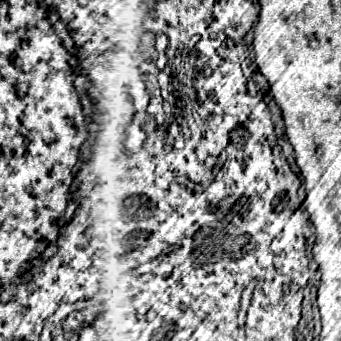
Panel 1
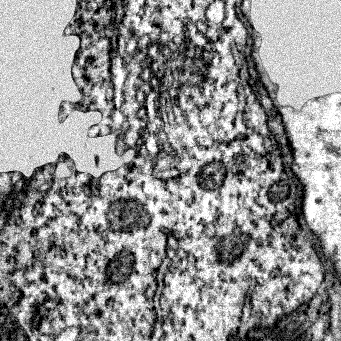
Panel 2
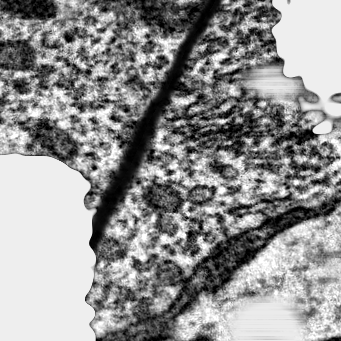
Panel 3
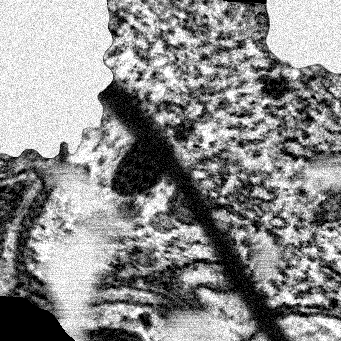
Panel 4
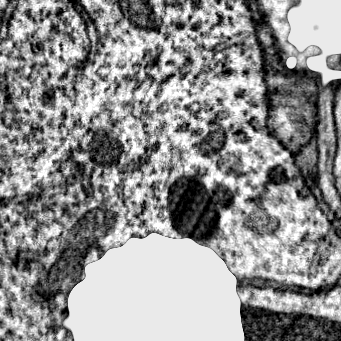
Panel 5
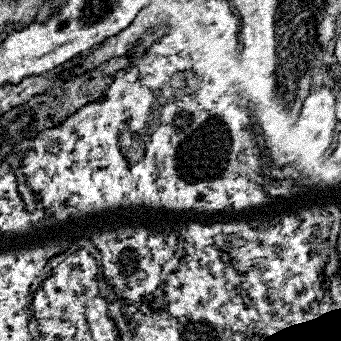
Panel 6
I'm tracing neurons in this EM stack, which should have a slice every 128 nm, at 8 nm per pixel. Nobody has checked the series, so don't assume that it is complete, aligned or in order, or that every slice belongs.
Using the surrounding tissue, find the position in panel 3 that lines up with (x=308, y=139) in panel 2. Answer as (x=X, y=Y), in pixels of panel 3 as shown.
(x=224, y=292)

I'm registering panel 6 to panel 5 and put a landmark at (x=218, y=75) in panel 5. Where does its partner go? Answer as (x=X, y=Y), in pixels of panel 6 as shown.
(x=71, y=183)

